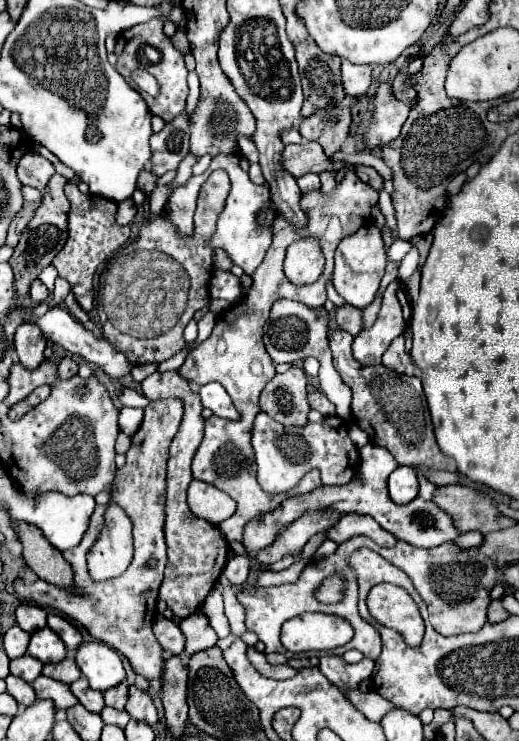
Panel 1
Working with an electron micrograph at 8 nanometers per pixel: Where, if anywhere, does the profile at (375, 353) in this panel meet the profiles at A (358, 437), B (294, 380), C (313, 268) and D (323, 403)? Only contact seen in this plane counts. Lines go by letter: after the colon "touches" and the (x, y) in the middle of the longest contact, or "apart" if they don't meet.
A: apart
B: apart
C: apart
D: apart

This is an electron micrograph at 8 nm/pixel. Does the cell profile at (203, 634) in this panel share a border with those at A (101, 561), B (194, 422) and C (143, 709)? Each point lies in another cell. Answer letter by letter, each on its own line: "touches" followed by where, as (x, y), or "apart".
A: apart
B: touches (189, 614)
C: apart

